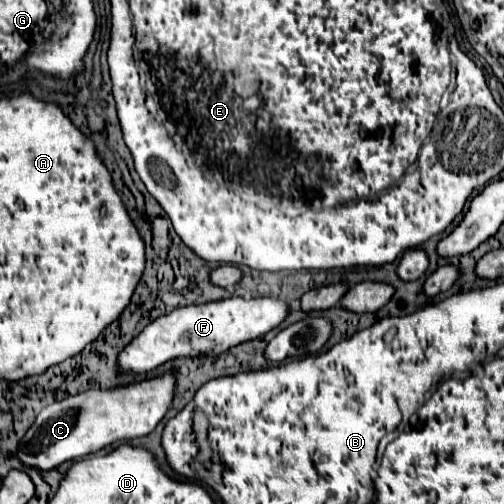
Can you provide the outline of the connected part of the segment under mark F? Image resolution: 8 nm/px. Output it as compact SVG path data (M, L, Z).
M225 298L207 304L175 308L171 314L153 320L117 358L119 374L147 374L175 358L219 356L229 348L259 338L277 328L289 312L289 304L279 298Z

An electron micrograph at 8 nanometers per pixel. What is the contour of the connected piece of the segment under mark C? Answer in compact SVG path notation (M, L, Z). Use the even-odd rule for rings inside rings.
M169 372L139 384L119 386L113 390L87 390L77 396L67 396L39 412L31 428L21 438L15 456L23 462L23 466L53 470L67 460L79 460L109 444L145 436L153 432L167 414L173 400L173 390L175 376Z

